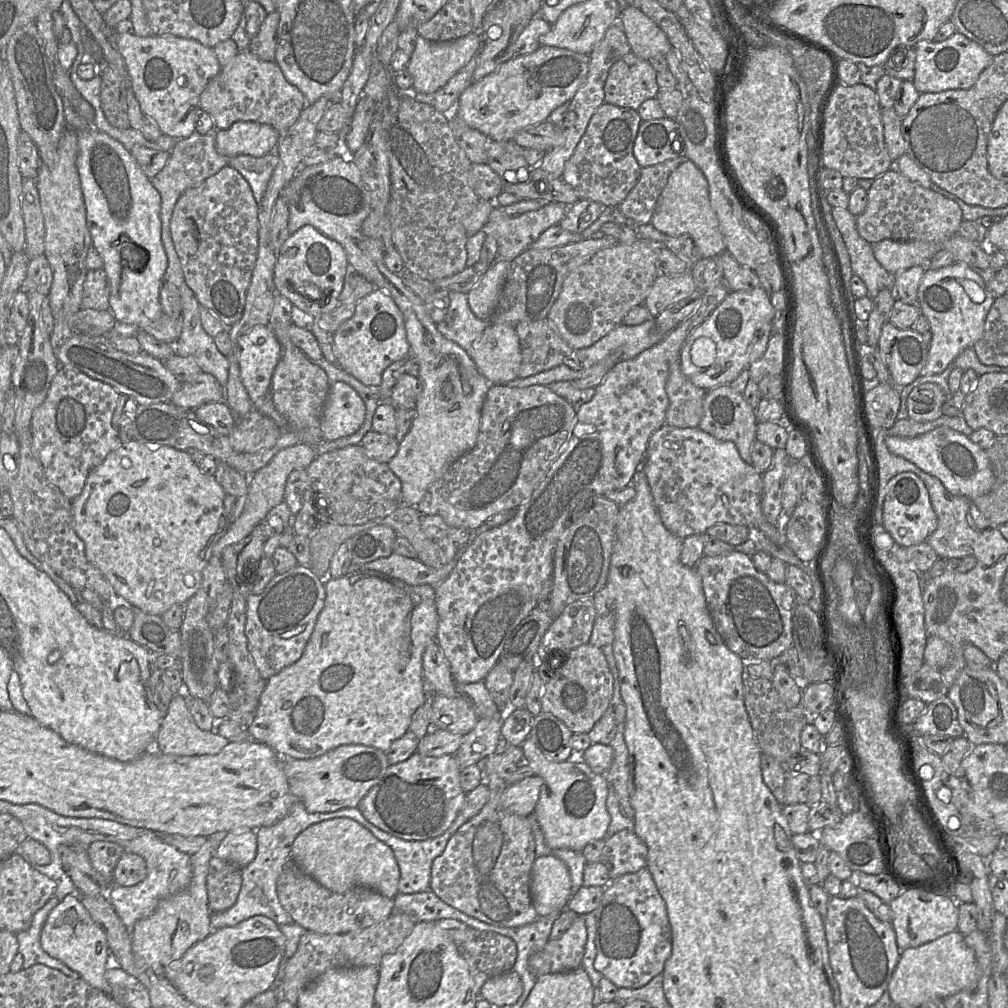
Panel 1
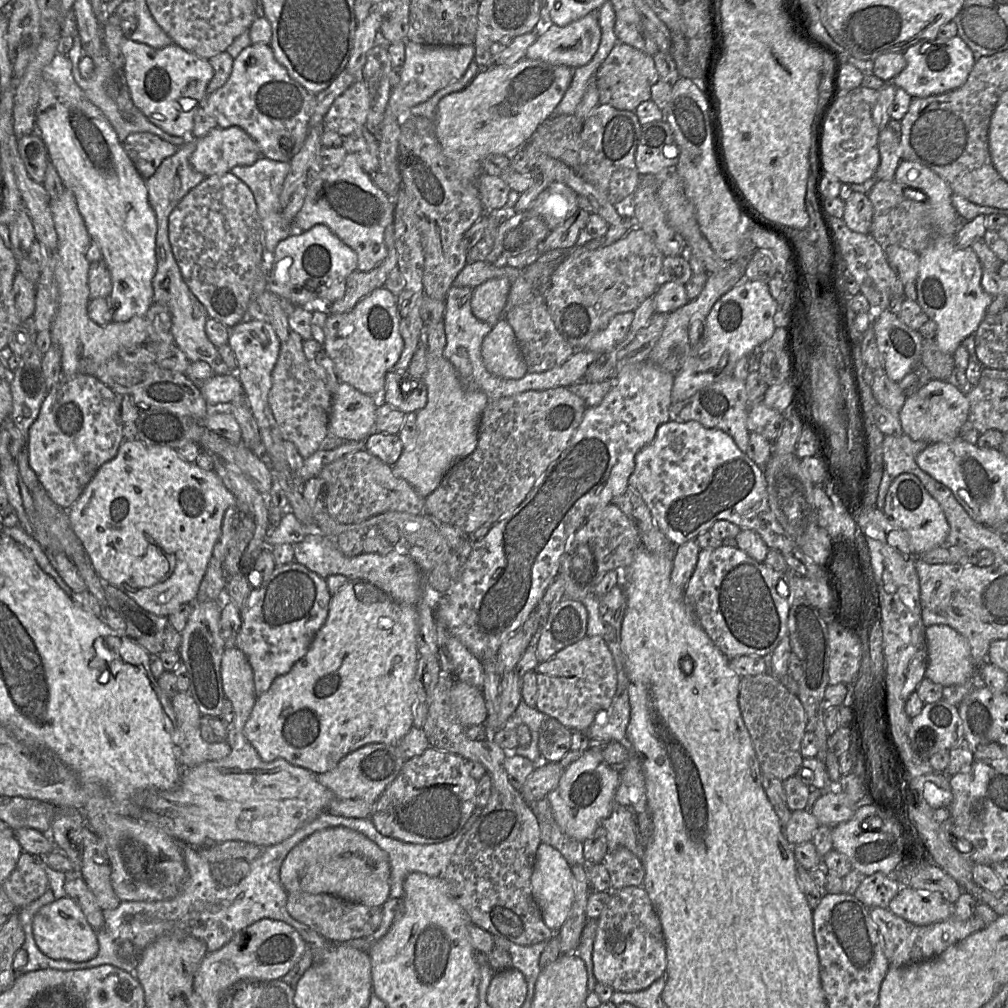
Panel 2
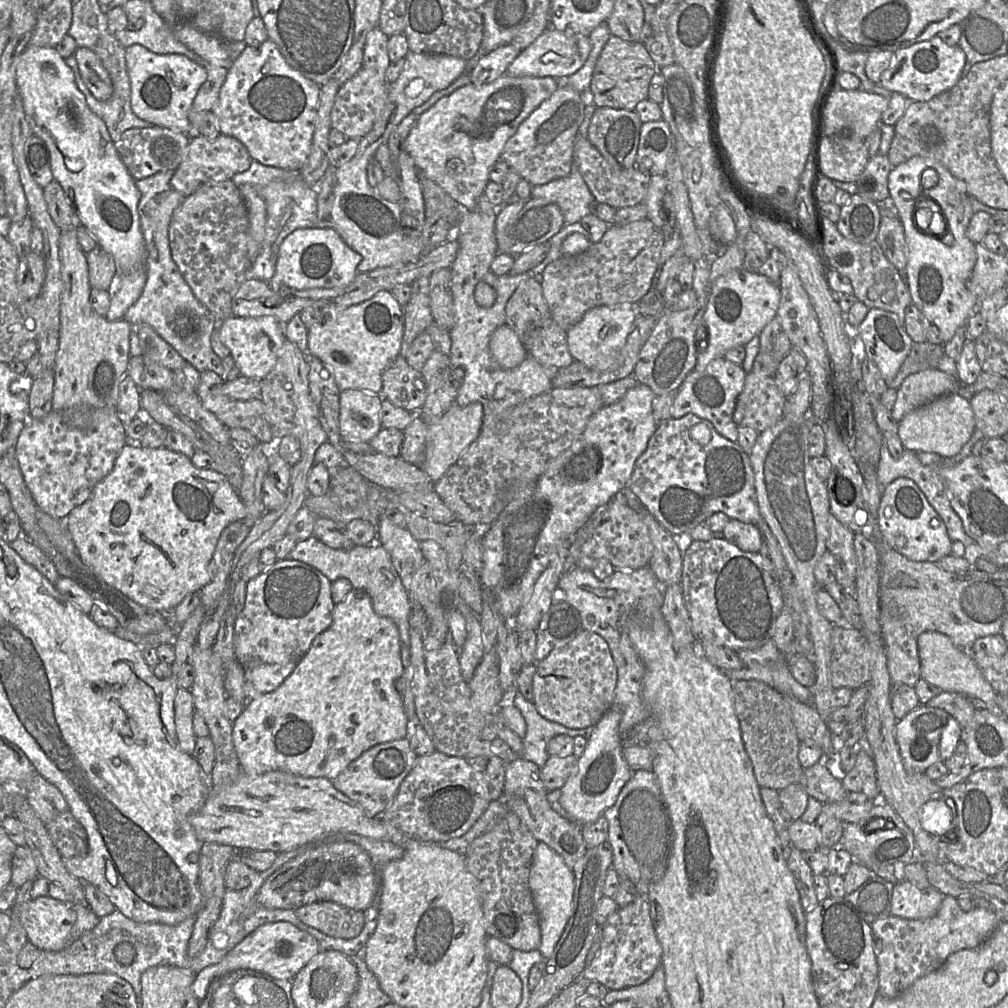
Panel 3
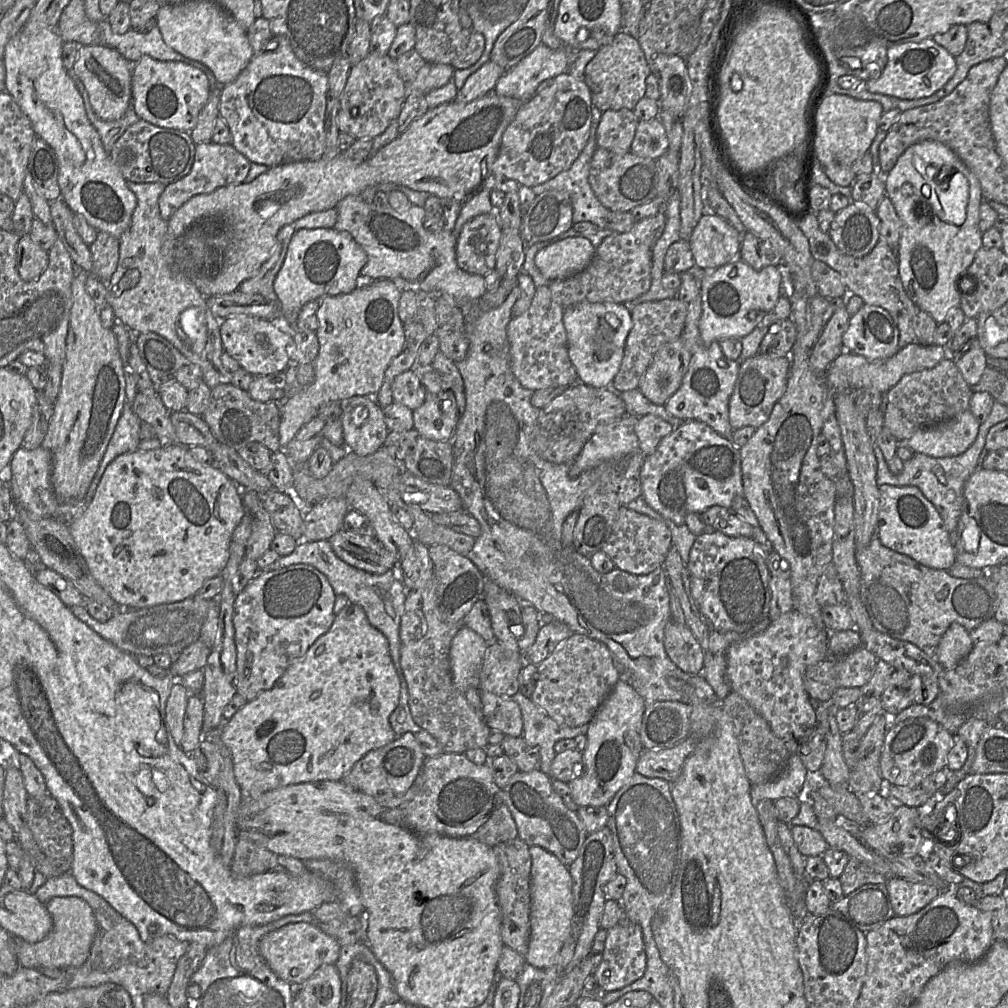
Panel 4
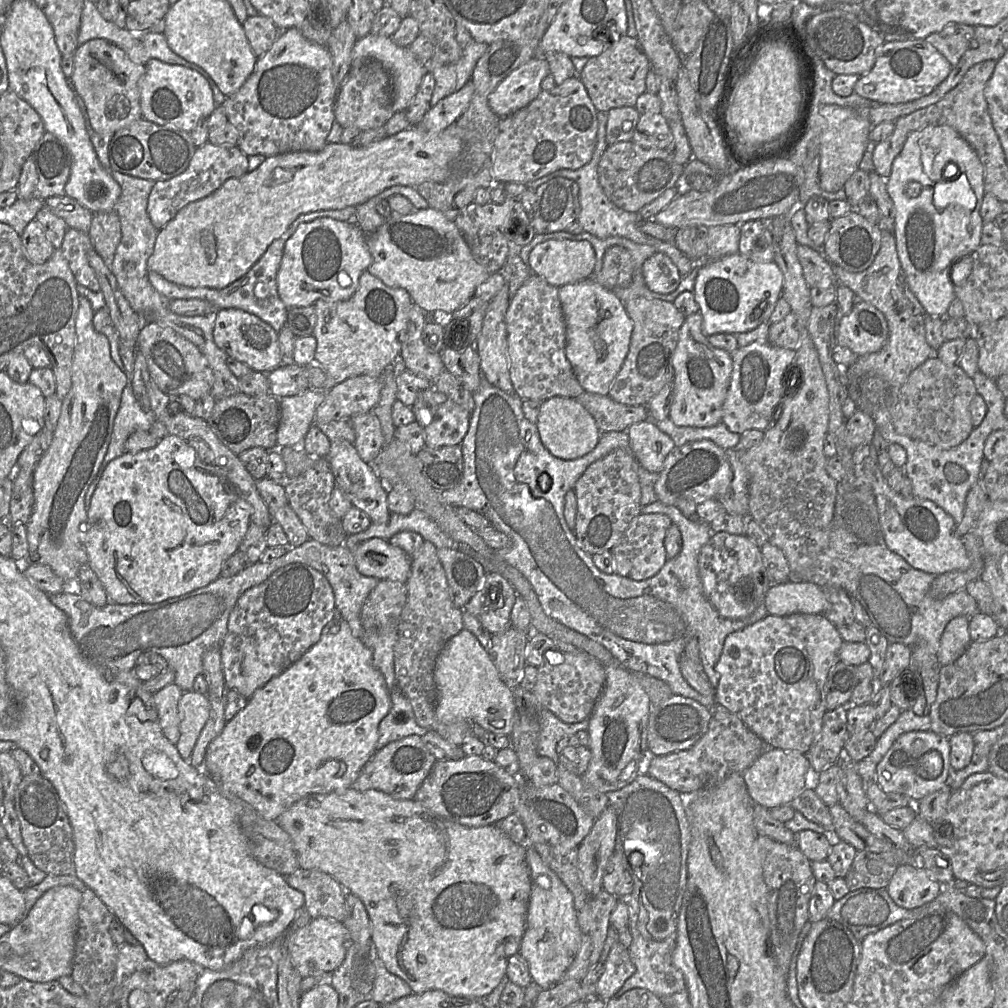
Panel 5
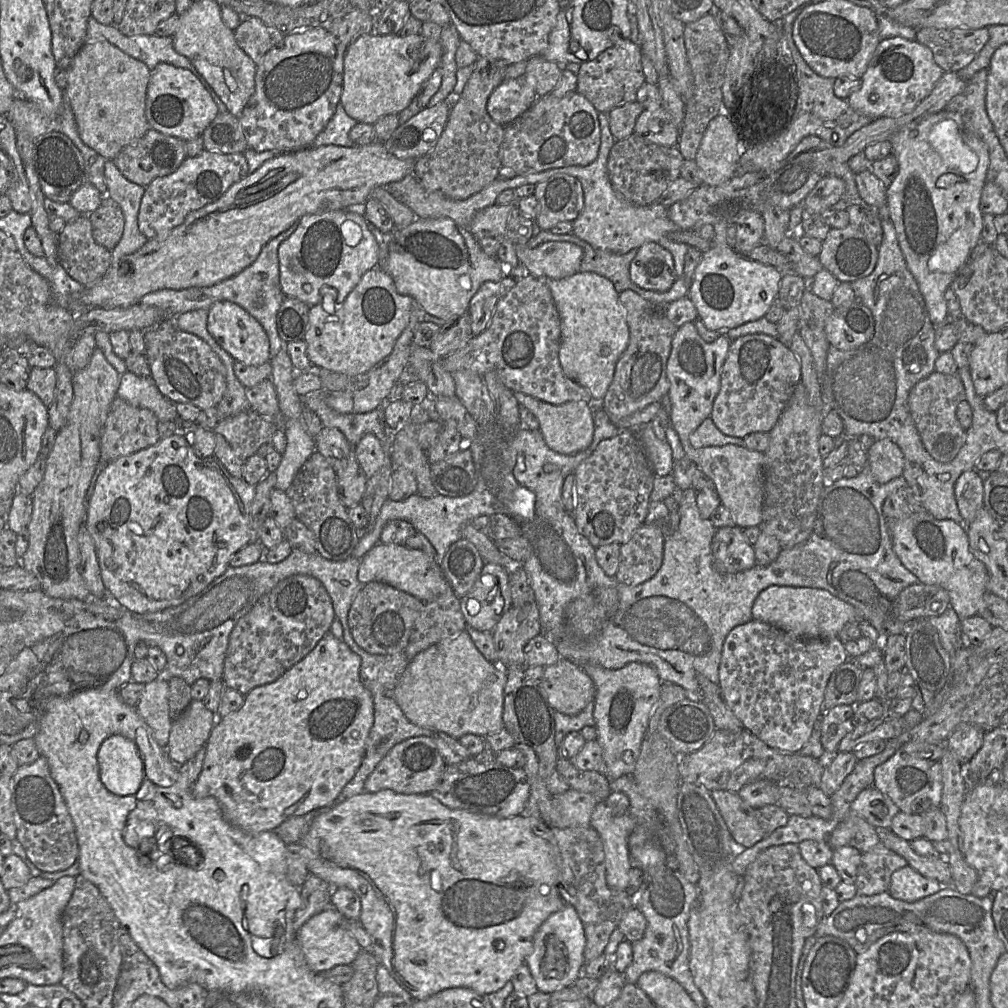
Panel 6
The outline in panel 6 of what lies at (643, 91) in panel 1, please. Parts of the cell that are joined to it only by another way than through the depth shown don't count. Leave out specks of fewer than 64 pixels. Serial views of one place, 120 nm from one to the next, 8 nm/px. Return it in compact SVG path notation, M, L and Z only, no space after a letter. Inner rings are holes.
M620 38L613 46L604 50L595 59L583 62L577 76L576 91L583 95L598 112L608 113L612 109L636 100L636 93L645 82L639 44Z

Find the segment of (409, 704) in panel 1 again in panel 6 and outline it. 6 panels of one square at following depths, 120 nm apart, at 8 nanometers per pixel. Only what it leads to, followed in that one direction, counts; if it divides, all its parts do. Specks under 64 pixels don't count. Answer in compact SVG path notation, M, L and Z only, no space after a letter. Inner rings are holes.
M329 631L315 648L301 661L289 668L277 680L260 685L249 691L244 703L235 712L221 718L211 730L205 743L205 757L202 770L192 785L192 795L197 798L214 797L220 804L225 819L232 825L249 833L273 831L281 823L294 816L302 816L313 810L332 806L342 789L354 777L365 755L366 741L374 722L374 705L370 692L360 680L361 658L347 644Z

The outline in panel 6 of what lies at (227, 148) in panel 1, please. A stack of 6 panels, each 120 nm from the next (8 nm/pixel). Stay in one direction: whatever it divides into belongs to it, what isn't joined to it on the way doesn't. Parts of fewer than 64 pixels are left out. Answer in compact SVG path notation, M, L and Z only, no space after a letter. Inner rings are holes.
M204 149L195 157L187 157L179 168L171 174L155 178L146 186L138 214L138 227L148 240L165 236L171 229L181 225L187 215L219 199L234 183L249 174L244 153L223 154Z

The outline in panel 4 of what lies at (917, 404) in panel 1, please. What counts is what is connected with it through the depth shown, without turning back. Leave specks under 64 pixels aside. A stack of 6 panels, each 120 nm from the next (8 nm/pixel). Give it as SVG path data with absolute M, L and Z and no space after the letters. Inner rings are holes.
M969 409L950 421L920 429L910 439L900 442L915 453L934 458L953 457L974 443L979 427Z

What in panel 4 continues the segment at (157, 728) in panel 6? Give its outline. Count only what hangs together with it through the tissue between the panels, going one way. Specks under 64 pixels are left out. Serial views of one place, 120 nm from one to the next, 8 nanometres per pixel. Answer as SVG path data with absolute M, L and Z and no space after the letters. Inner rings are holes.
M176 680L171 688L165 707L167 728L180 748L184 736L184 716L189 694L190 691Z

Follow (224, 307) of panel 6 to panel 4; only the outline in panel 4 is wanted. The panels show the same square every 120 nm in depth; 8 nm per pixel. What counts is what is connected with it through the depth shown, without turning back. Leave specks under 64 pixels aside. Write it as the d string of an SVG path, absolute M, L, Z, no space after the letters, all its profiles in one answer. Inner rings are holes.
M234 315L220 320L219 333L224 352L253 376L264 376L285 371L291 364L289 347L294 329L272 323L268 319L248 315Z

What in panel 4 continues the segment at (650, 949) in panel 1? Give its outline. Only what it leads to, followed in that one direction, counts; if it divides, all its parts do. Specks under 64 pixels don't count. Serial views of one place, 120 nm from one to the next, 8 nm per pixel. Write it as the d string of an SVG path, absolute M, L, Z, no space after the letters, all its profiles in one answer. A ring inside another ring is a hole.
M634 922L616 924L608 929L602 960L592 974L606 992L611 992L641 978L646 964L641 927Z

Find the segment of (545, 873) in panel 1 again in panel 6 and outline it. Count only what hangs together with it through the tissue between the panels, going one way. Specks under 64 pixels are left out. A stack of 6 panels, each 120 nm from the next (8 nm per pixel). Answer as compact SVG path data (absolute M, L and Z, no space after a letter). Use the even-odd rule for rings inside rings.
M565 904L562 909L551 914L536 931L533 939L533 951L525 961L534 978L537 989L543 993L551 994L569 986L582 975L585 966L585 945L586 937L584 928L576 909L573 906Z

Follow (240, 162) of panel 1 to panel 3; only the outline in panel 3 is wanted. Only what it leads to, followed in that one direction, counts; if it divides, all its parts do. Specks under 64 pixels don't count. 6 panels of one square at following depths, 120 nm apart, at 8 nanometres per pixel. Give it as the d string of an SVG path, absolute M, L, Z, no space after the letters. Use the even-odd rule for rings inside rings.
M252 160L248 170L232 178L236 186L252 185L265 205L264 237L260 249L249 270L249 279L269 282L275 273L279 248L283 240L294 230L316 227L317 190L308 186L299 170L286 170Z

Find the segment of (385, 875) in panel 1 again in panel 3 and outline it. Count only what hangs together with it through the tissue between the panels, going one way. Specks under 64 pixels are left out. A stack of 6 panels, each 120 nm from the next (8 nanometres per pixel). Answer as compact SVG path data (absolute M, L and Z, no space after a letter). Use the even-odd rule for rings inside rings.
M322 841L284 863L261 886L258 902L269 909L296 910L301 906L330 901L357 911L371 906L379 887L379 872L368 852L350 841Z

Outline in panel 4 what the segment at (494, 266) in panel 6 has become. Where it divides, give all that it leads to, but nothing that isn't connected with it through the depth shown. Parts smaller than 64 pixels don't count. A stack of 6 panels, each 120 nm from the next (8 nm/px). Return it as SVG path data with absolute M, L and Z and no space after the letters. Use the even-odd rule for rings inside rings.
M349 195L339 201L335 209L338 216L333 228L349 232L367 254L368 261L360 271L360 283L361 281L387 279L393 281L401 291L411 289L415 292L433 293L436 296L448 294L459 306L475 302L487 292L484 276L466 272L458 266L456 260L457 237L453 232L433 233L424 228L425 209L423 207L411 205L405 211L397 211L390 205L379 207L373 203L366 203L360 195Z

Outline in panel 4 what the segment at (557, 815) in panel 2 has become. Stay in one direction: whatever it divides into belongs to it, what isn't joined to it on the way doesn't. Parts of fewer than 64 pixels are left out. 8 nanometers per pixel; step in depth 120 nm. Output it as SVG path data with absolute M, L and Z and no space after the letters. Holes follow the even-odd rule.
M619 679L589 723L587 746L582 752L583 771L568 782L572 800L579 807L607 806L636 773L638 759L644 750L640 728L645 709L643 698L628 682Z

